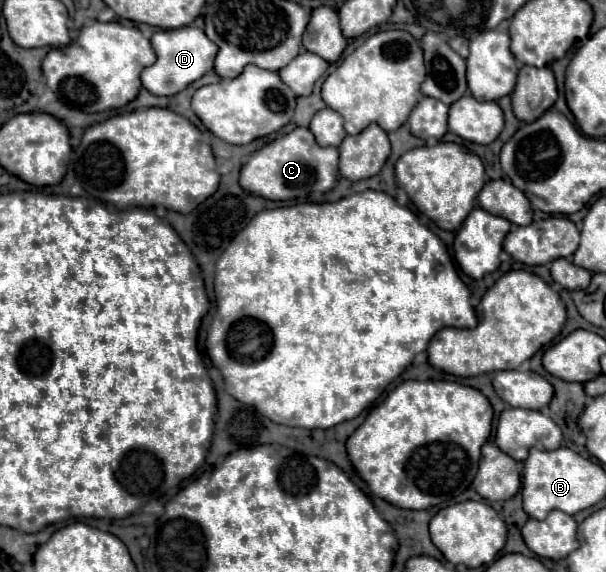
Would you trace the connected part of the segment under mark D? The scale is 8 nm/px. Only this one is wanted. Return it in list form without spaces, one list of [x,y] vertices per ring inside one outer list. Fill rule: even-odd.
[[[181,27],[181,29],[169,29],[169,31],[157,31],[151,37],[151,45],[157,53],[157,61],[147,67],[141,75],[143,87],[151,91],[153,95],[175,95],[183,91],[189,83],[201,79],[207,71],[213,69],[213,61],[217,55],[215,43],[211,43],[203,29],[197,27]]]

